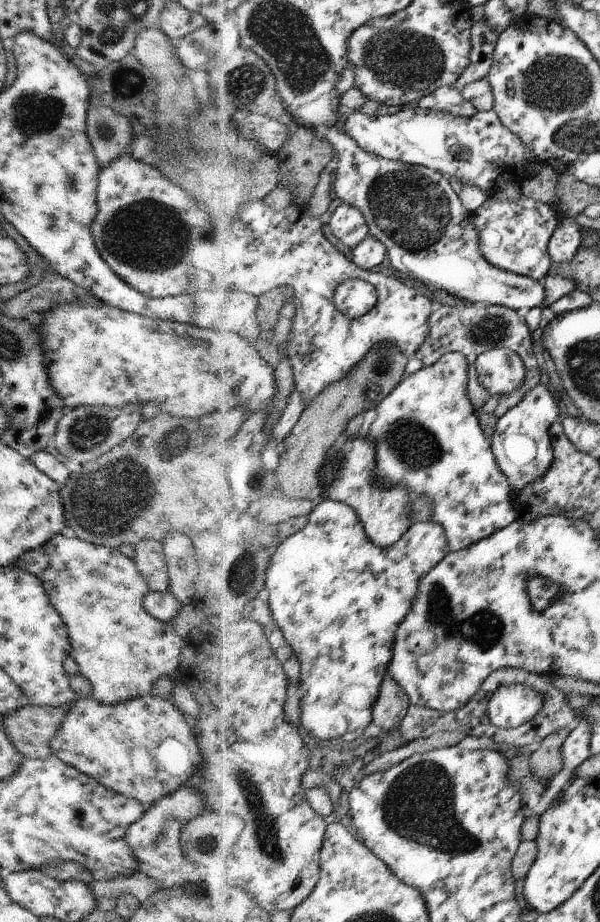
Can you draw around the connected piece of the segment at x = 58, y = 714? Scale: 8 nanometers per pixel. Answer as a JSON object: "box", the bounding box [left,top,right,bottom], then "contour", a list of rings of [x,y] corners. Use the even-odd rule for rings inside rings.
{"box":[5,698,76,758],"contour":[[[74,698],[55,707],[26,705],[5,721],[7,735],[24,757],[50,758],[53,756],[51,740],[76,702]]]}

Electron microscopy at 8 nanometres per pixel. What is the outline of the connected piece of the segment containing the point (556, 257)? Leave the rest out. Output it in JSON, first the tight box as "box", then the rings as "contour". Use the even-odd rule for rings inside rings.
{"box":[549,218,582,264],"contour":[[[562,218],[549,238],[549,255],[553,264],[569,261],[582,247],[582,228],[574,218]]]}

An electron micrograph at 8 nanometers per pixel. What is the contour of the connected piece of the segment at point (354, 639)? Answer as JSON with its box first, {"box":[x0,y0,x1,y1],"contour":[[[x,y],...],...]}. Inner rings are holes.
{"box":[265,497,451,743],"contour":[[[327,497],[324,502],[313,509],[310,514],[309,523],[300,532],[292,535],[286,542],[280,545],[269,568],[265,595],[271,604],[279,627],[284,631],[285,637],[295,648],[301,662],[300,688],[302,693],[302,714],[300,724],[309,731],[310,735],[319,739],[321,743],[341,743],[356,734],[357,730],[368,728],[372,722],[375,722],[375,710],[381,697],[381,688],[394,660],[398,629],[401,628],[401,624],[412,612],[421,589],[421,582],[425,580],[425,576],[428,576],[428,573],[432,572],[451,552],[449,535],[446,532],[445,526],[435,518],[412,525],[412,528],[405,534],[405,537],[402,537],[400,542],[397,542],[389,549],[376,546],[376,543],[369,537],[365,522],[357,510],[349,504]]]}

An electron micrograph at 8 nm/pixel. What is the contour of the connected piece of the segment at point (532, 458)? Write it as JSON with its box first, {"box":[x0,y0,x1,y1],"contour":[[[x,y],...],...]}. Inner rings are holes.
{"box":[490,383,558,496],"contour":[[[538,383],[524,399],[505,412],[498,420],[490,438],[493,453],[500,470],[509,479],[510,486],[518,496],[525,486],[542,478],[551,467],[553,443],[549,430],[558,418],[558,406],[545,384]]]}

